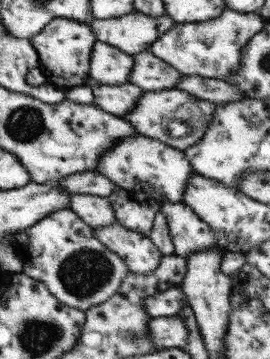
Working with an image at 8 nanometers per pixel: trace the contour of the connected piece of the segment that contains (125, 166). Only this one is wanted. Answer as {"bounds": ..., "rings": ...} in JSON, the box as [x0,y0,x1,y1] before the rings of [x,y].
{"bounds":[94,134,194,203],"rings":[[[140,134],[123,137],[108,149],[98,158],[94,171],[112,181],[114,186],[122,190],[144,192],[158,203],[182,201],[186,180],[194,171],[180,150]]]}

